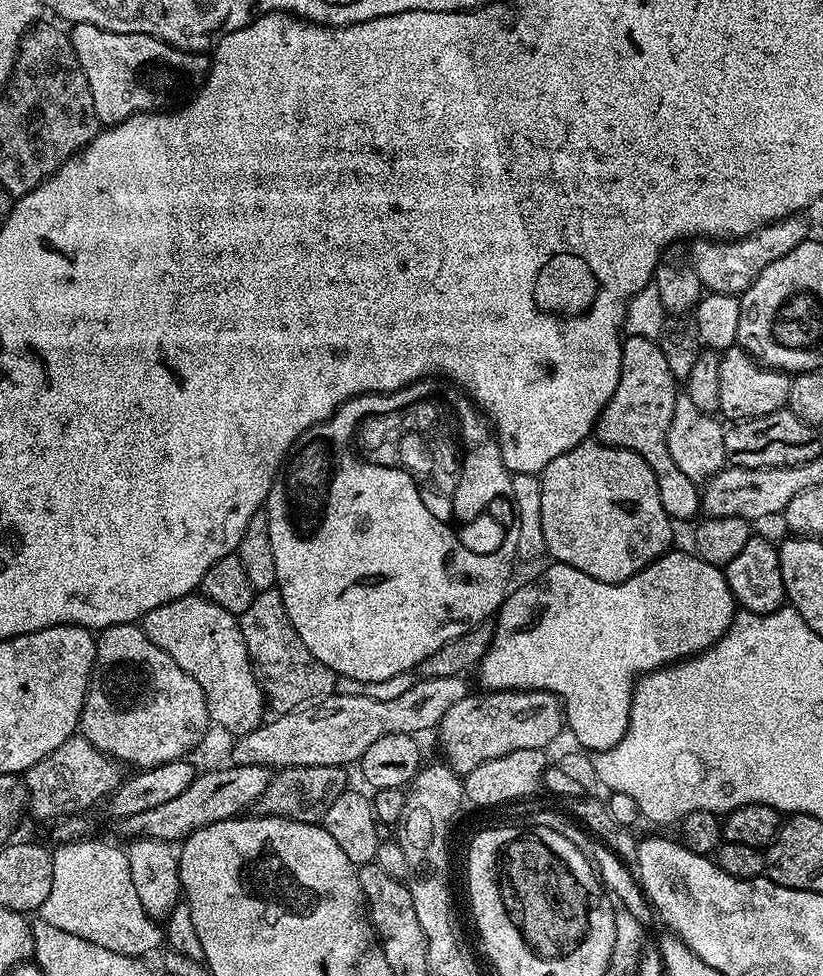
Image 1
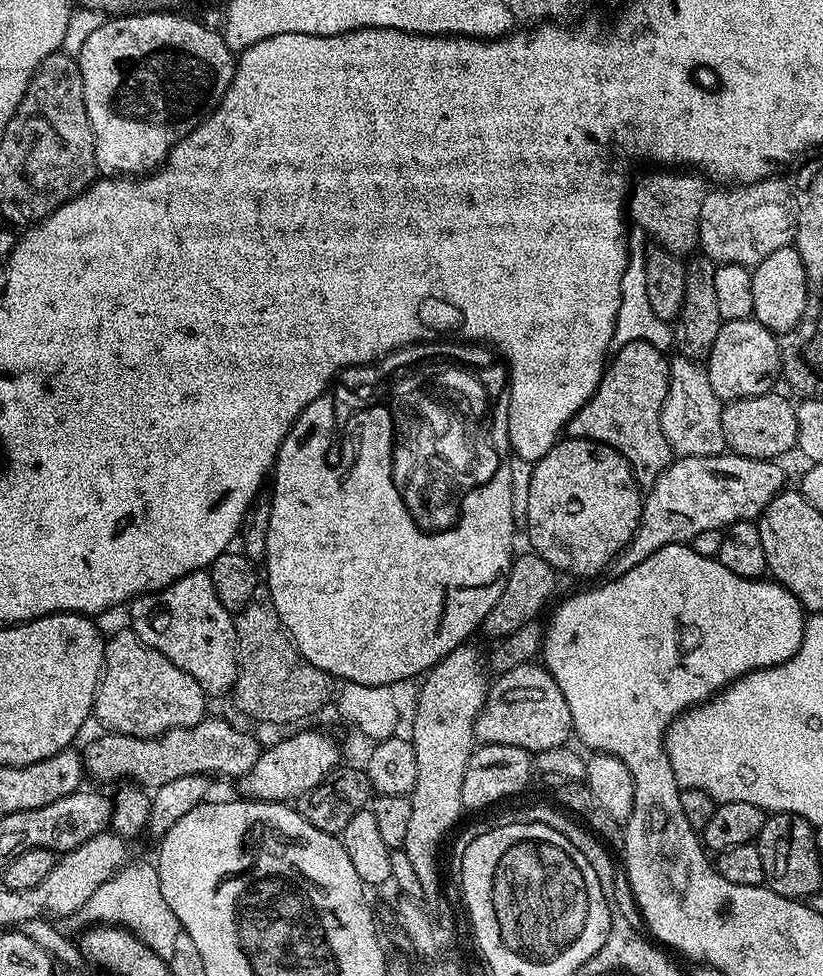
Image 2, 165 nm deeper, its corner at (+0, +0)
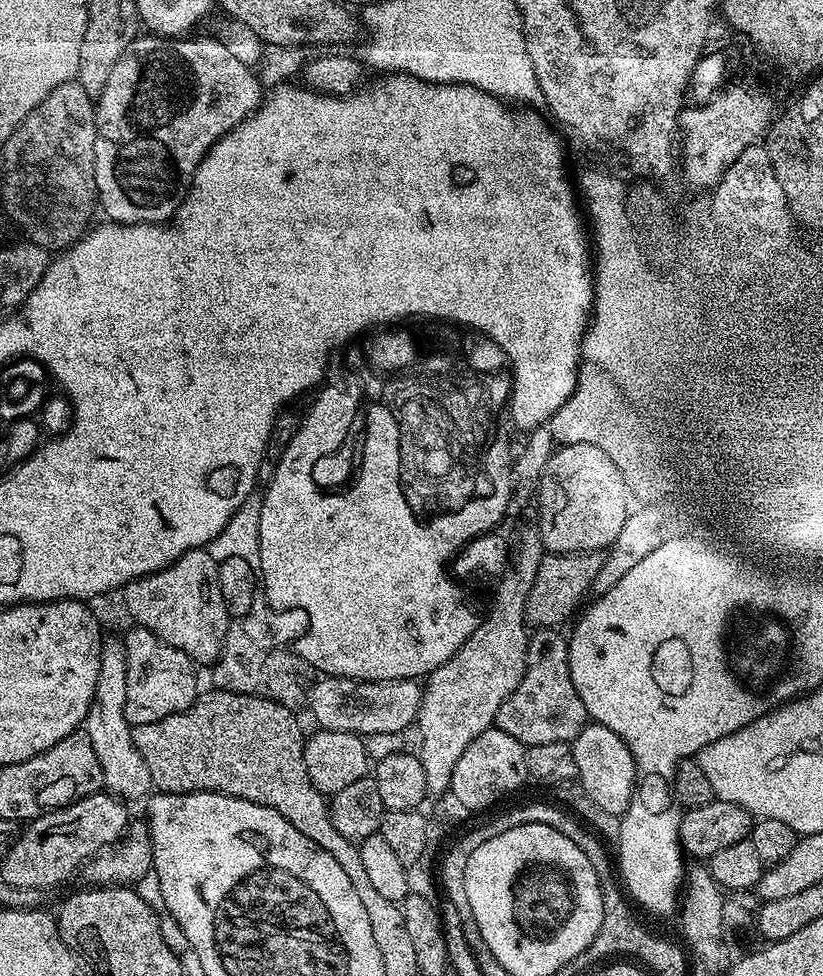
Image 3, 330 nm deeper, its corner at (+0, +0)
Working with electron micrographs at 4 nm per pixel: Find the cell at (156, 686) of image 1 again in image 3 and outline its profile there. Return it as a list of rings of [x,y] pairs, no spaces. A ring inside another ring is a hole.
[[[132,626],[128,633],[123,633],[124,653],[126,654],[126,706],[124,707],[124,716],[129,724],[135,726],[145,724],[146,722],[158,722],[170,714],[178,714],[186,710],[196,701],[198,689],[196,689],[197,665],[193,664],[182,650],[162,642],[150,630],[139,626]]]

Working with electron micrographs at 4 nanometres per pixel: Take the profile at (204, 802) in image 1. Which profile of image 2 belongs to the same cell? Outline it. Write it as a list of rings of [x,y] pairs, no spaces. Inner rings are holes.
[[[296,732],[261,751],[254,766],[250,766],[247,774],[239,777],[239,795],[249,800],[296,802],[318,787],[341,764],[340,748],[326,733]]]

